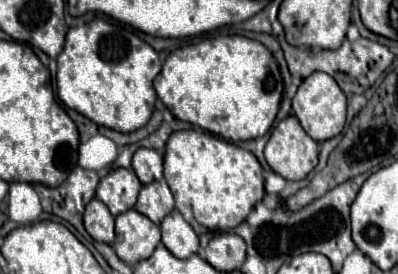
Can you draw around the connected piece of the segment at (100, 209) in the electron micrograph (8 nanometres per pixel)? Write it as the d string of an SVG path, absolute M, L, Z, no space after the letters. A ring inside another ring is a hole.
M91 199L83 213L83 223L87 233L101 243L111 243L115 239L113 231L113 215L107 211L107 205L99 199Z

